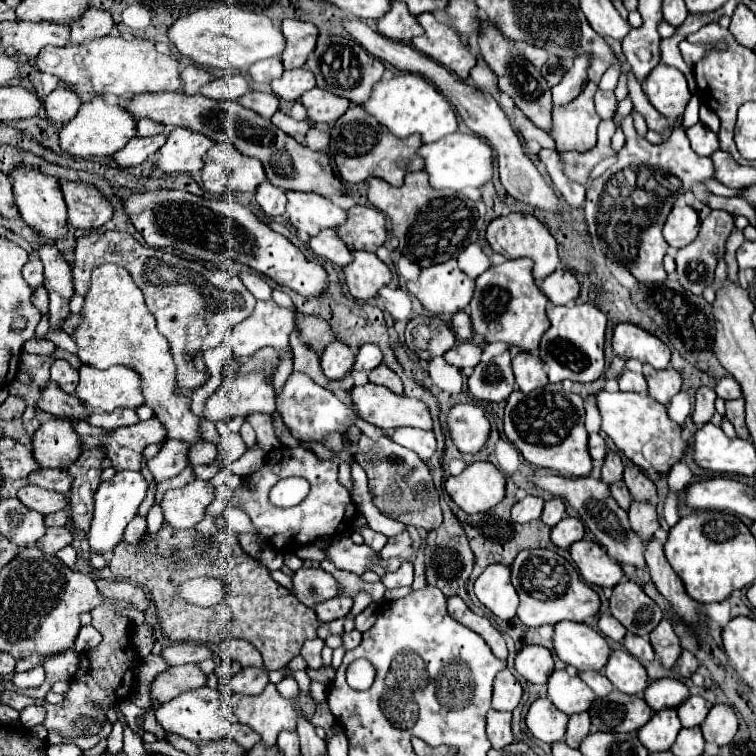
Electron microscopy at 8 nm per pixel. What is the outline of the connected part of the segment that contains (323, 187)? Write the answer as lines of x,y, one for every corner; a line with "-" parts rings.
165,91
165,93
147,93
147,95
135,95
127,111
133,113
135,119
149,117
157,123
163,123
165,127
185,127
191,131
201,131
213,141
229,141
233,143
243,155
257,157
269,181
283,189
283,191
309,191
323,197
331,195
345,195
347,187
345,183
333,173
329,155
321,151
311,151
309,147
297,143
293,137
285,135
281,129
277,129
269,119
263,119
261,115
253,113
251,109
241,107
239,103
229,101
215,101
207,99
203,95
185,95
183,91

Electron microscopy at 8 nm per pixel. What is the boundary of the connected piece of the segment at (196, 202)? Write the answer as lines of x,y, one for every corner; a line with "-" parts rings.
149,191
135,193
125,203
135,229
143,235
147,245
171,249
175,253
185,253
201,261
221,265
225,261
243,263
267,277
277,285
285,285
305,299
323,295
329,287
329,277
323,265
307,261
305,255
283,235
269,229
259,221
249,207
233,201
203,199
187,191

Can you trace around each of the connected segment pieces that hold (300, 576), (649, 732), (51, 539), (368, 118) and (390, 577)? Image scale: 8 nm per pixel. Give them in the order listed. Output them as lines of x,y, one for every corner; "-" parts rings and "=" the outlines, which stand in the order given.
301,567
293,575
293,591
303,605
315,607
321,601
337,597
341,589
337,587
337,581
333,579
331,573
323,569
=
663,709
663,711
657,711
649,719
649,723
645,723
639,729
637,737
647,747
649,753
657,753
657,751
671,749
679,729
681,729
681,721
677,717
677,711
675,709
=
47,527
45,535
35,545
41,547
41,551
47,555
55,555
59,549
71,543
73,543
73,533
69,527
=
351,105
347,113
339,117
335,127
331,129
329,153
335,155
339,175
345,183
359,183
369,177
379,177
393,187
401,187
405,173
423,169
421,157
417,155
421,145
423,145
421,135
405,139
393,137
393,133
385,131
385,127
381,127
381,123
377,123
377,119
373,119
373,115
369,115
363,107
=
407,561
395,573
385,573
383,575
383,585
387,589
411,585
411,583
413,583
413,563
407,563

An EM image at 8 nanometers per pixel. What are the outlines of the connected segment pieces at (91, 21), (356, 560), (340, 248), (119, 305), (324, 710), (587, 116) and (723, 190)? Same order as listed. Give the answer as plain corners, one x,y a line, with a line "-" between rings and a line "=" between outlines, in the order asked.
89,9
83,19
75,21
71,25
71,43
73,45
81,45
81,43
89,43
97,37
105,37
111,33
113,29
113,17
107,11
97,11
97,9
=
337,537
331,541
327,549
329,561
335,563
335,567
353,571
357,575
365,573
371,567
371,559
377,557
377,553
369,545
355,545
349,537
=
325,229
319,235
311,237
311,249
317,257
327,259
339,267
345,267
353,261
351,249
337,237
335,229
=
115,263
99,265
91,275
89,293
81,307
81,323
71,333
77,343
77,357
85,365
107,369
113,365
125,365
139,373
145,405
155,411
155,417
163,421
171,439
187,441
195,445
199,437
199,417
191,413
191,399
175,395
175,363
167,339
157,331
155,317
149,313
141,289
133,283
129,271
=
323,703
323,705
317,705
317,711
315,711
315,715
313,715
311,723
313,723
315,727
323,727
323,729
325,729
325,741
331,737
331,727
333,727
335,719
333,719
333,715
329,713
329,707
327,707
327,703
=
585,85
577,99
553,109
553,139
557,151
589,151
597,143
601,117
595,113
593,95
597,85
=
709,179
705,185
707,185
707,189
709,189
713,195
723,195
723,197
739,197
741,191
743,191
743,189
729,189
729,187
725,187
723,183
719,183
717,179
713,179
713,181

